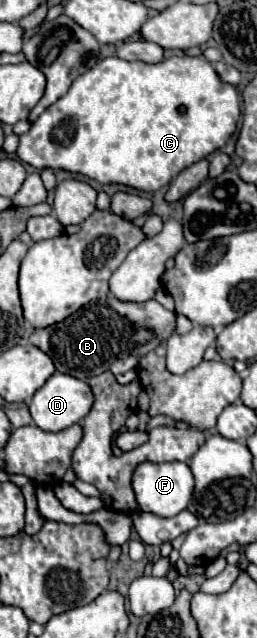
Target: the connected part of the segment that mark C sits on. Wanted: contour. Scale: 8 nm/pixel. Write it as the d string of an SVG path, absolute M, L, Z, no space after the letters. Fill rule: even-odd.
M174 55L174 57L162 59L160 63L140 63L140 61L124 61L124 59L118 59L118 57L106 57L106 59L98 61L96 67L92 67L84 75L76 77L74 83L70 85L68 93L64 97L60 97L54 105L50 105L32 123L32 127L28 129L28 133L24 133L20 137L20 145L18 145L16 157L20 161L30 163L36 169L44 169L44 167L66 169L66 171L82 173L82 175L86 175L90 179L96 179L96 181L100 181L104 185L106 183L120 183L120 185L128 185L128 187L134 187L134 189L140 189L140 191L158 191L164 185L168 185L180 171L184 171L186 167L190 167L192 163L196 163L200 159L206 159L212 151L224 147L226 141L228 141L228 137L236 131L238 117L240 117L240 95L238 95L236 87L230 85L230 83L220 81L218 73L214 71L214 67L204 57L188 57L188 55L178 57L178 55ZM180 105L186 107L186 113L182 117L180 117L180 109L178 109Z

